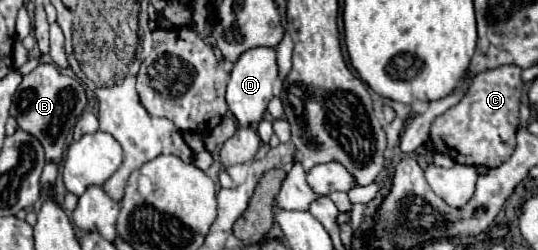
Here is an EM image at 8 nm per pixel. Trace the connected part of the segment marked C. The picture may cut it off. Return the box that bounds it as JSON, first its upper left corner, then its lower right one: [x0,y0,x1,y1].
[430,66,522,168]

